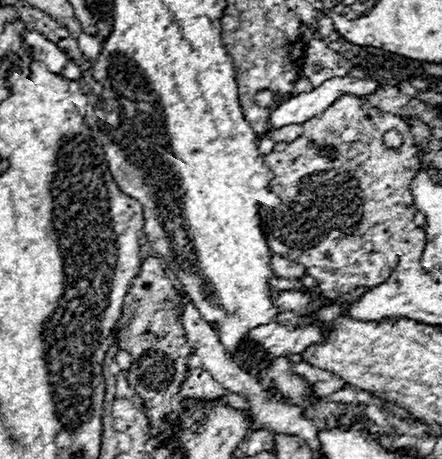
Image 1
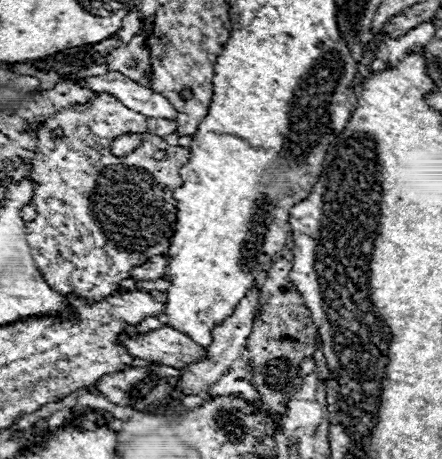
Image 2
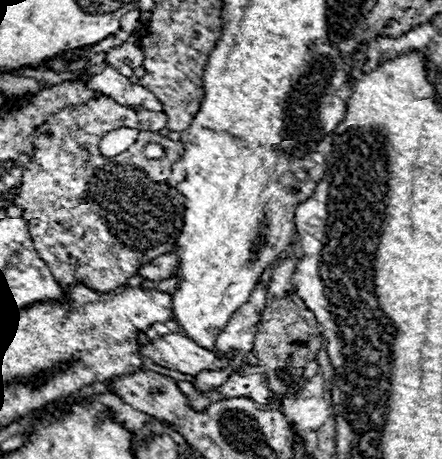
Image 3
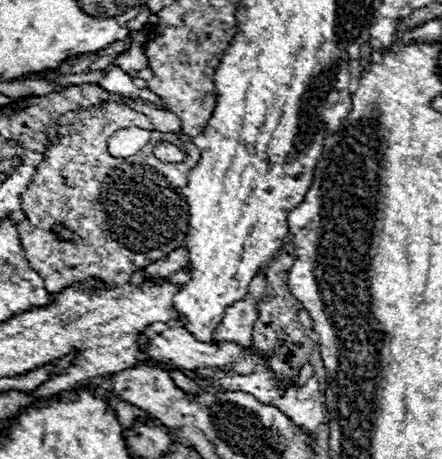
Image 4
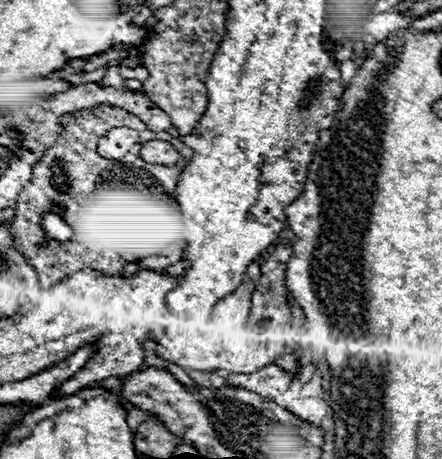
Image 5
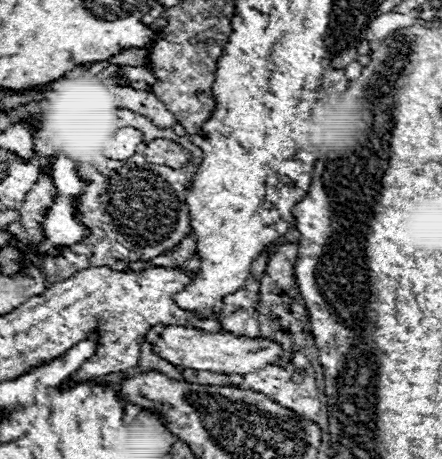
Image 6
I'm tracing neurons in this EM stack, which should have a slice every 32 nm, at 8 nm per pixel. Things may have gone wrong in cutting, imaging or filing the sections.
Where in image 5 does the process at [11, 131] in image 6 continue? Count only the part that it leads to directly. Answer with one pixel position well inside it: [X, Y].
[11, 139]

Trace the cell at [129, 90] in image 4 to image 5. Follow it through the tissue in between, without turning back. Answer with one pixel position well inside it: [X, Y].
[113, 78]

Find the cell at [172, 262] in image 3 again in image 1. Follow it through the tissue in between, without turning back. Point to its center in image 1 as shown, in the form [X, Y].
[280, 266]

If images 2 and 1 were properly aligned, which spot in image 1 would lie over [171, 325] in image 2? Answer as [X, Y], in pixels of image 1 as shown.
[260, 320]

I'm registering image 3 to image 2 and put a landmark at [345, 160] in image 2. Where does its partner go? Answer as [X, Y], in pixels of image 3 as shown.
[351, 159]

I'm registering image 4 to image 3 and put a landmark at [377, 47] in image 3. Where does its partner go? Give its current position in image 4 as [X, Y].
[382, 46]

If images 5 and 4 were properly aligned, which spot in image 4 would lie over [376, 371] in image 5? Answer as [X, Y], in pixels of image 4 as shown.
[367, 372]

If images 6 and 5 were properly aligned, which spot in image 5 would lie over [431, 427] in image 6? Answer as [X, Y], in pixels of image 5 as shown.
[437, 428]

